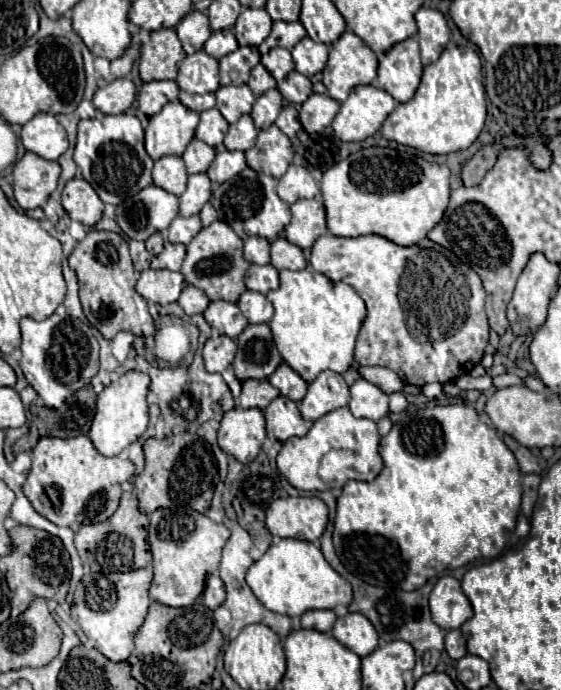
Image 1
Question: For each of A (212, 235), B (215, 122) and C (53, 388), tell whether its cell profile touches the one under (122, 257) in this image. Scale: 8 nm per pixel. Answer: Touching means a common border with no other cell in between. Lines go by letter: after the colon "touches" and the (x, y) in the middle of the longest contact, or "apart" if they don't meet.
A: apart
B: apart
C: touches (91, 326)

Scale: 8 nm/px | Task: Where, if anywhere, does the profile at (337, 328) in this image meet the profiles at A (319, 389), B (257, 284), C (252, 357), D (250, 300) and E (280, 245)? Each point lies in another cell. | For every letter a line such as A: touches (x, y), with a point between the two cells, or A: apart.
A: touches (323, 370)
B: touches (278, 283)
C: touches (275, 342)
D: touches (272, 306)
E: touches (293, 270)

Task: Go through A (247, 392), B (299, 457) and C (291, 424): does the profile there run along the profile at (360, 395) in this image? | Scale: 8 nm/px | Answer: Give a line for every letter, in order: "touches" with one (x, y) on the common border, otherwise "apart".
A: apart
B: touches (360, 417)
C: apart

